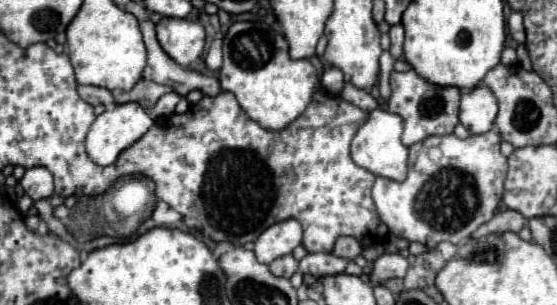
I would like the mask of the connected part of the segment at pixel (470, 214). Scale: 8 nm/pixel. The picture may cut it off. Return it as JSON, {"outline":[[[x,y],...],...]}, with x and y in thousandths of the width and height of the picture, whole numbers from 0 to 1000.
{"outline":[[[876,430],[865,443],[844,443],[837,456],[822,456],[819,443],[794,443],[794,449],[768,449],[754,469],[736,482],[732,521],[732,580],[725,593],[704,593],[693,580],[675,580],[668,613],[668,652],[686,731],[697,757],[711,777],[732,790],[754,790],[768,810],[783,810],[794,790],[829,797],[855,757],[865,731],[880,725],[890,705],[905,633],[905,587],[908,587],[908,515],[898,502],[898,443],[894,430]]]}

